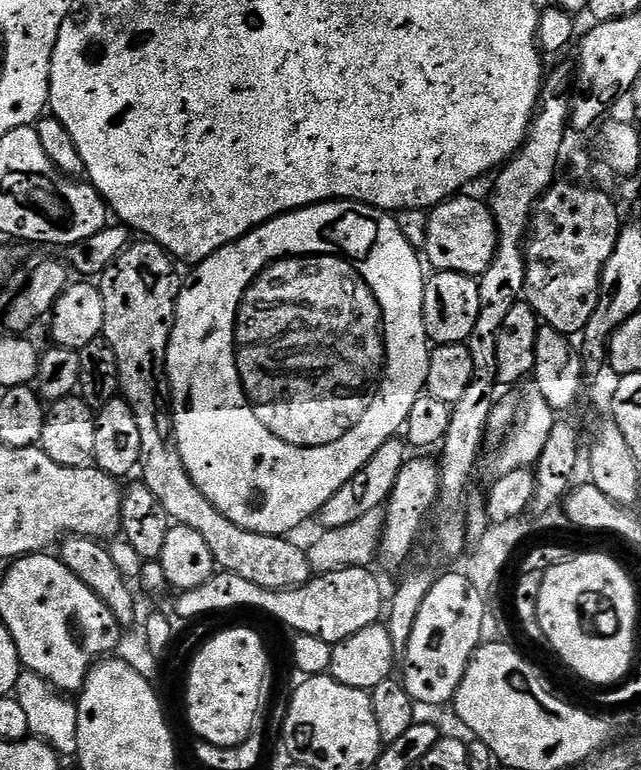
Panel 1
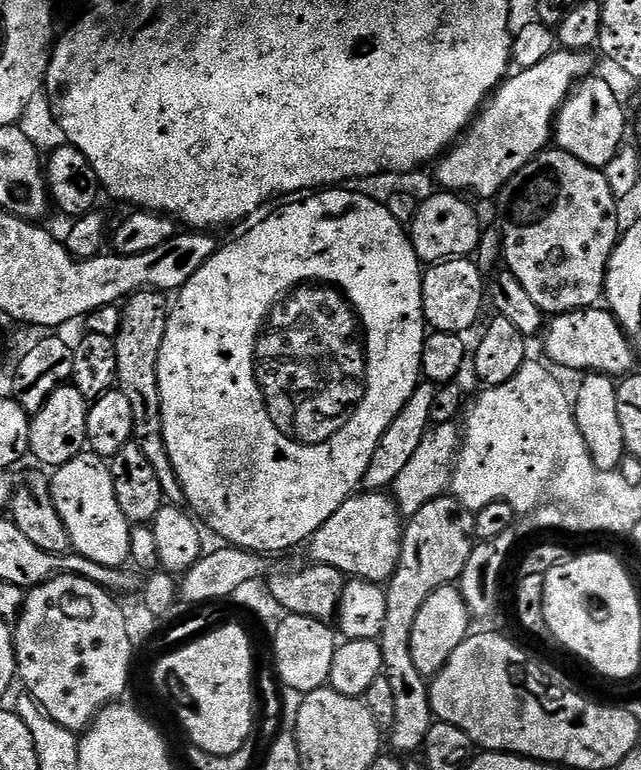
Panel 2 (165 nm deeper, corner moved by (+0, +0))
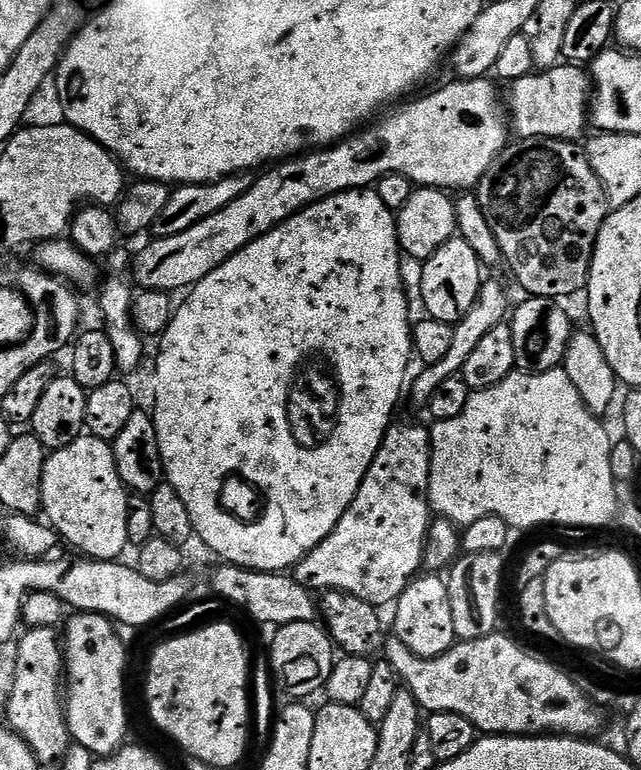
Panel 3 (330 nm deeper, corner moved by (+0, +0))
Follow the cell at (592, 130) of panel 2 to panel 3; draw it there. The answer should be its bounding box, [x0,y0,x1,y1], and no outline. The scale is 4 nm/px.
[506,62,592,142]

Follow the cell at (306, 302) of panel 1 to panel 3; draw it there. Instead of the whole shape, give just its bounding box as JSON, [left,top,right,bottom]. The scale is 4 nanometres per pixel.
[284,350,344,452]

